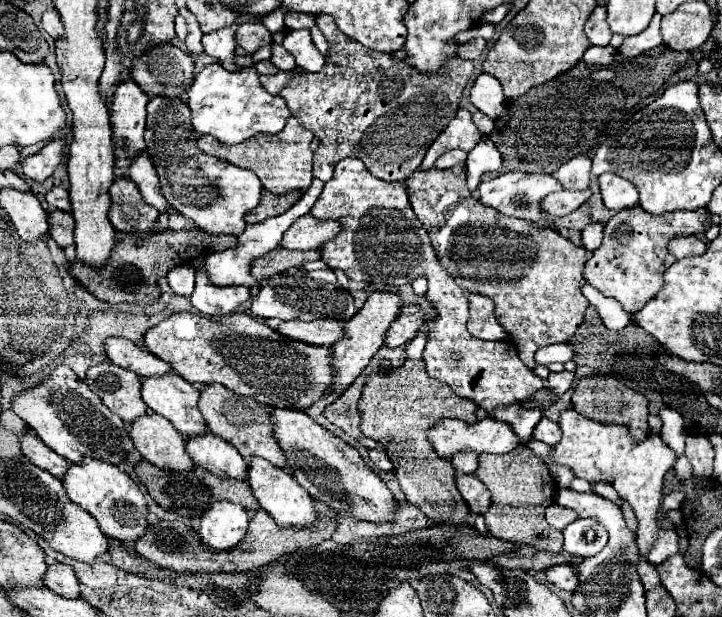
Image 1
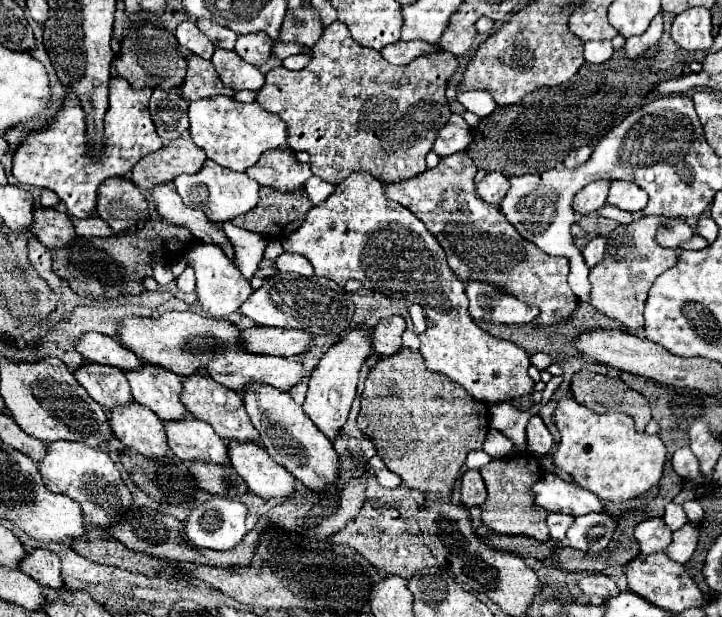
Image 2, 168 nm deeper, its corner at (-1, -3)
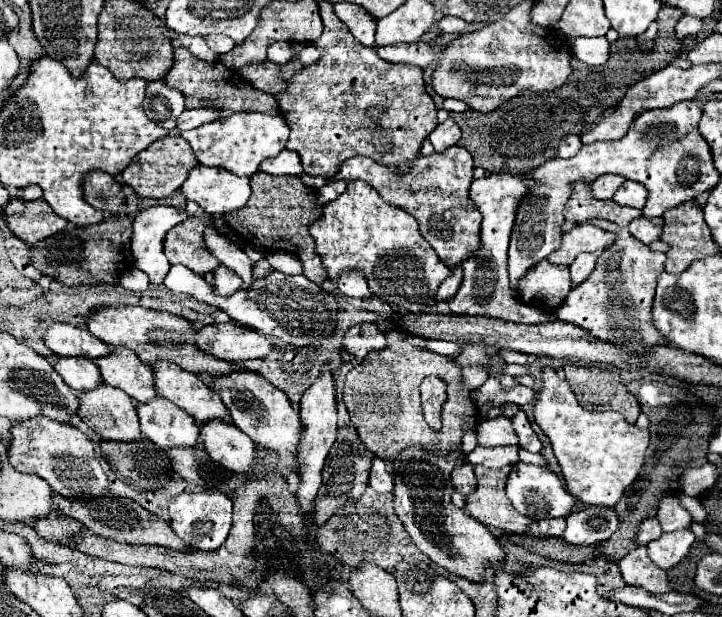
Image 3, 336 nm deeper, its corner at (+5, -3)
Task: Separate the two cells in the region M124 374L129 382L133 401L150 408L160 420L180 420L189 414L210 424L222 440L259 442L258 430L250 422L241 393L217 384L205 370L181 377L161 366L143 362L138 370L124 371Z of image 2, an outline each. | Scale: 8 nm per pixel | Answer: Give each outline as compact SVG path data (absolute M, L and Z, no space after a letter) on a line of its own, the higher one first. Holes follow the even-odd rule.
M143 362L138 370L124 371L133 401L147 406L163 421L180 420L187 416L181 401L183 377Z
M205 370L183 377L182 380L182 404L186 407L187 413L191 416L204 420L212 426L212 429L222 440L239 442L259 442L258 430L250 422L248 413L242 403L241 393L234 392L214 382Z

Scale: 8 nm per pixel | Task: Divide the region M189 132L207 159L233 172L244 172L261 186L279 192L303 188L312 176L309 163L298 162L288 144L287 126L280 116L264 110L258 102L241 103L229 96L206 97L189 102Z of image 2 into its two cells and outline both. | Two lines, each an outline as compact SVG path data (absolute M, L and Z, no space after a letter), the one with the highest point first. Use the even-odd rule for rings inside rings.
M229 96L206 97L189 102L189 132L207 159L233 172L246 172L262 154L275 148L289 147L287 126L280 116L264 110L258 102L241 103Z
M290 147L275 148L262 154L258 163L247 168L245 174L261 186L279 192L293 192L303 188L312 176L309 163L298 162Z

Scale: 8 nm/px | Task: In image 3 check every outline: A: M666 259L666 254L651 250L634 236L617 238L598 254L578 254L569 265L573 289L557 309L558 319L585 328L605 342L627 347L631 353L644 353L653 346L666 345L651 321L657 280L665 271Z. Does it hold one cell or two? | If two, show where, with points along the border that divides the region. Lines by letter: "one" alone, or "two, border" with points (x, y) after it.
A: two, border (598, 254), (593, 269), (587, 278), (573, 287)

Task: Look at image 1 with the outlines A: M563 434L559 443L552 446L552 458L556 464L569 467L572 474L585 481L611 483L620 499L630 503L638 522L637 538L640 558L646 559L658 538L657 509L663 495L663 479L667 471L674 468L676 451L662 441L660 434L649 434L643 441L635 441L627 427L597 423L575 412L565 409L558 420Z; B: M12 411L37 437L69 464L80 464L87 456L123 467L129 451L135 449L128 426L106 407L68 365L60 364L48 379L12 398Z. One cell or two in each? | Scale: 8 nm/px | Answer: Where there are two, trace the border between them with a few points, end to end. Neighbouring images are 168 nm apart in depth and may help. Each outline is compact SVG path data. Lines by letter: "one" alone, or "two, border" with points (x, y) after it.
A: one
B: one

